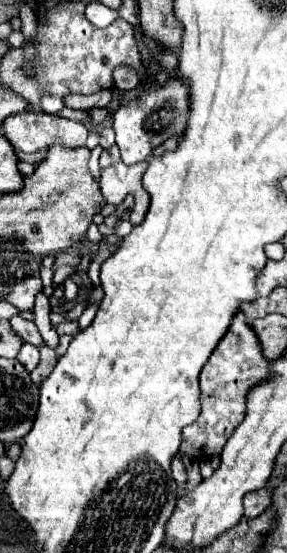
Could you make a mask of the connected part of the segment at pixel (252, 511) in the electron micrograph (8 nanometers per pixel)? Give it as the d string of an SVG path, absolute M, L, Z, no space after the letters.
M262 488L256 492L250 492L244 496L244 516L246 518L256 518L270 506L270 490Z

